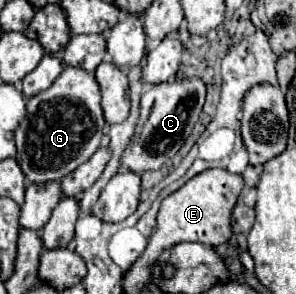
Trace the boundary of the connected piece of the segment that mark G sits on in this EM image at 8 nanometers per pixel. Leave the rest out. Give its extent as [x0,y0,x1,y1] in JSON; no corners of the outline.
[16,68,104,184]

